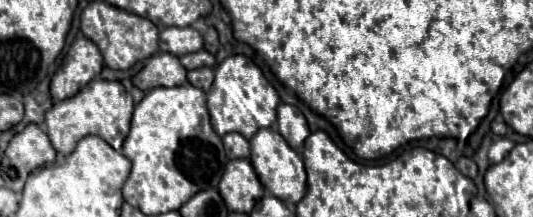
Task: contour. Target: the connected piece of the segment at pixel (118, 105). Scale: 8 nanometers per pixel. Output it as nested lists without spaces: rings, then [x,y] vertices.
[[[94,78],[78,96],[72,96],[70,100],[56,102],[48,112],[46,112],[46,132],[48,138],[54,146],[56,152],[68,156],[76,148],[76,144],[84,136],[100,136],[106,140],[114,150],[122,150],[122,144],[128,136],[130,130],[130,118],[132,118],[134,102],[132,96],[126,92],[126,88],[120,82],[110,82],[102,78]]]

